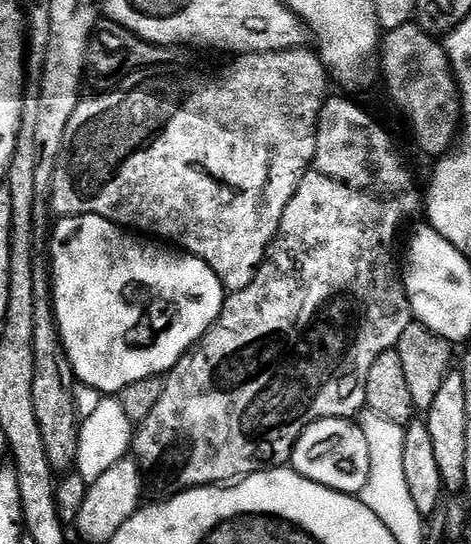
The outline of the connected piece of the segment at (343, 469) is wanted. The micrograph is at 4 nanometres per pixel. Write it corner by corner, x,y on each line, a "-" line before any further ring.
319,419
313,425
309,425
299,437
299,445
295,448
293,456
294,470
313,479
334,487
339,491
348,493
358,492
358,487
366,488
376,469
374,451
375,444
370,430
367,431
361,424
351,419

